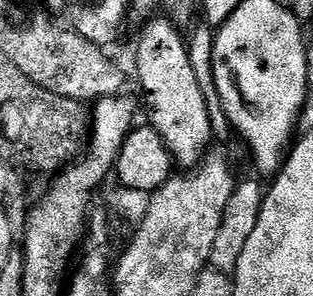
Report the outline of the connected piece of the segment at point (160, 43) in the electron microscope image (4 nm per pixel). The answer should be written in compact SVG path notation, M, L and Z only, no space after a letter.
M154 17L140 31L141 36L137 39L137 83L145 94L143 111L149 114L148 126L163 137L169 156L178 168L192 169L205 158L214 137L207 101L203 101L203 89L199 89L195 69L191 69L186 36L168 17Z

